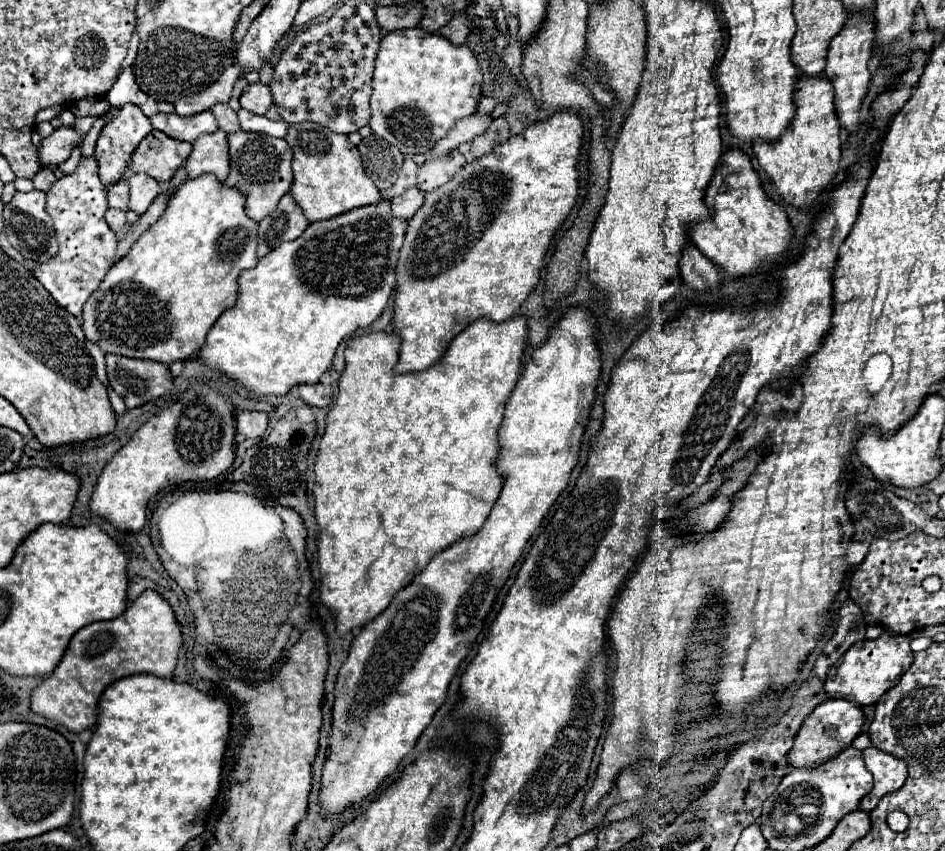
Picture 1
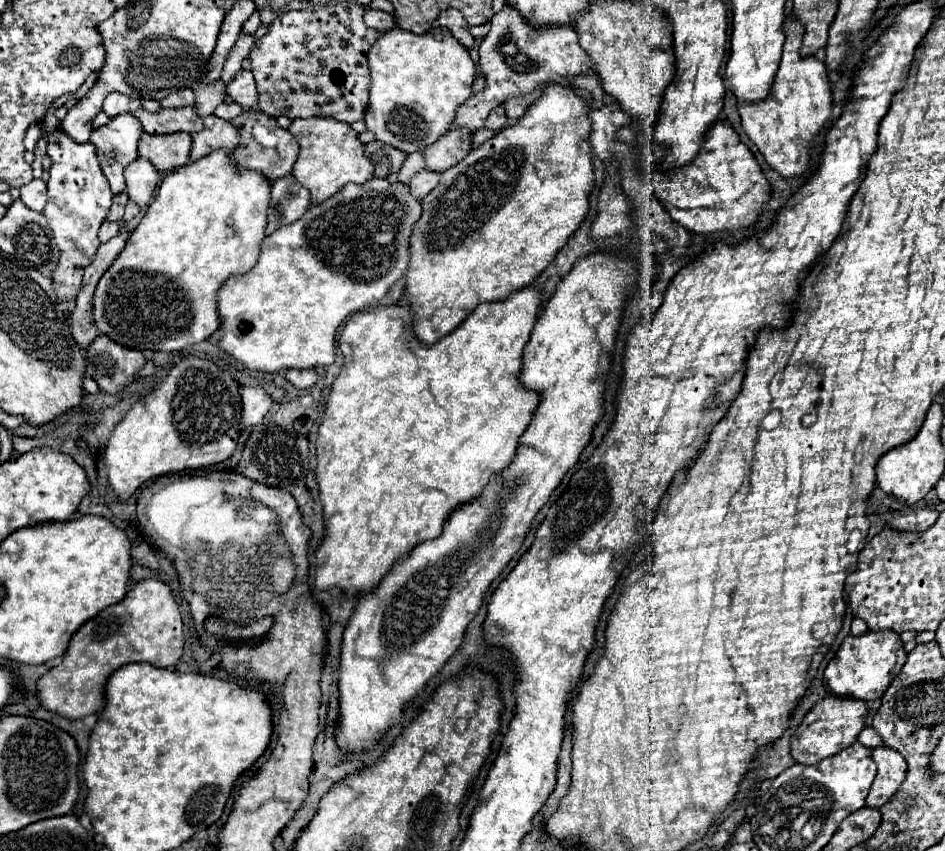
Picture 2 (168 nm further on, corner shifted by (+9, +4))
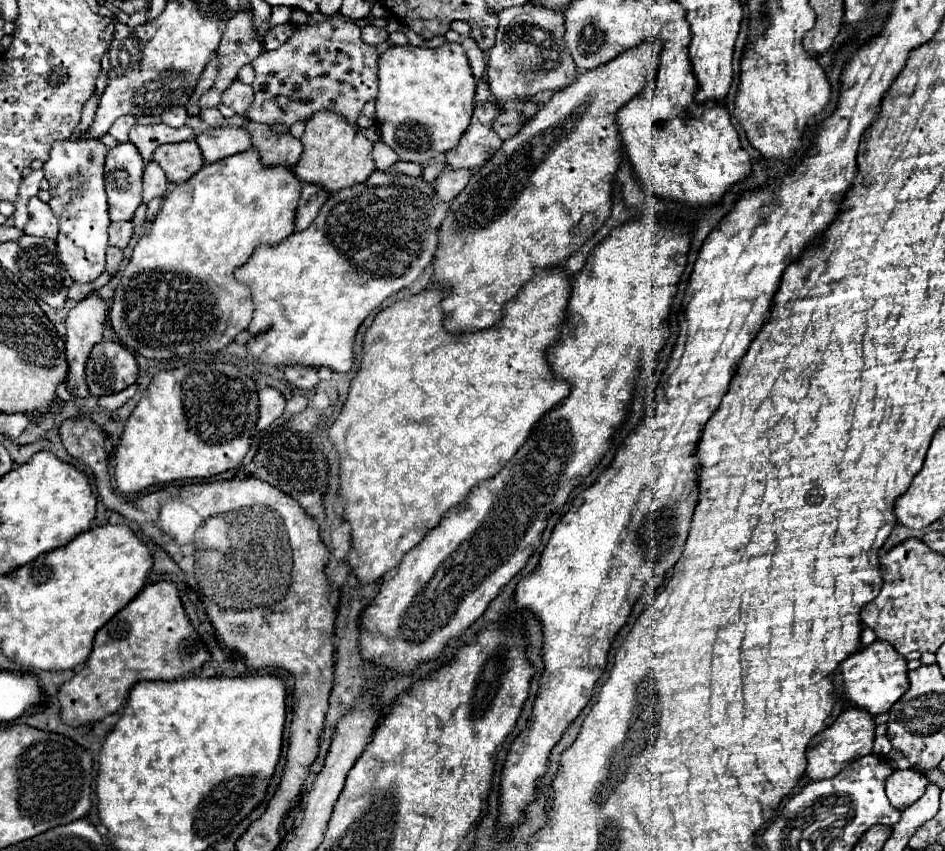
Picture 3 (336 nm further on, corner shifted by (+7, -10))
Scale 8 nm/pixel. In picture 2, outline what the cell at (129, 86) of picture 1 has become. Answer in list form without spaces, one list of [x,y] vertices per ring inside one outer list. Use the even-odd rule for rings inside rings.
[[[110,92],[102,104],[102,110],[108,114],[108,116],[118,116],[118,114],[124,114],[124,112],[134,112],[138,110],[142,104],[140,100],[136,98],[130,98],[126,94],[118,94],[118,92]]]

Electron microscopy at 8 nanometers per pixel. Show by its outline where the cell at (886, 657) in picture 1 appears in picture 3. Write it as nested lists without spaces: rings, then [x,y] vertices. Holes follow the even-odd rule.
[[[876,640],[870,646],[862,646],[856,654],[852,654],[848,660],[844,660],[838,670],[838,678],[842,680],[844,694],[852,706],[866,708],[870,714],[888,712],[894,702],[902,698],[902,694],[908,690],[908,668],[906,658],[894,650],[892,644]]]

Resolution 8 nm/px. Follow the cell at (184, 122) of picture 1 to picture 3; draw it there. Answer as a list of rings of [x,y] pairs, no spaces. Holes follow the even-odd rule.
[[[134,124],[128,132],[130,142],[138,148],[140,156],[148,164],[152,160],[152,154],[158,146],[170,144],[170,142],[184,142],[184,140],[194,140],[196,134],[192,128],[182,126],[182,128],[170,128],[166,124]]]

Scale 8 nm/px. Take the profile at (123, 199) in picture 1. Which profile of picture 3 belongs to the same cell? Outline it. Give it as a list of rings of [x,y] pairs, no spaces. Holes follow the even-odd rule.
[[[114,222],[114,224],[110,224],[110,228],[108,228],[110,246],[126,250],[130,240],[132,240],[132,230],[134,230],[132,222]]]

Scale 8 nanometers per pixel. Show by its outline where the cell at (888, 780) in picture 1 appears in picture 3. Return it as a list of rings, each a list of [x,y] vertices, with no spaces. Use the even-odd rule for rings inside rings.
[[[896,770],[886,780],[886,794],[890,802],[898,808],[912,806],[928,788],[928,778],[916,770]]]

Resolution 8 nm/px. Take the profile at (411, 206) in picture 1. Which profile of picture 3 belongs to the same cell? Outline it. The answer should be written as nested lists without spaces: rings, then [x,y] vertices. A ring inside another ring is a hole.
[[[446,170],[446,172],[442,172],[442,176],[438,176],[438,180],[434,182],[438,198],[446,200],[446,202],[454,200],[464,190],[464,186],[472,178],[472,174],[474,174],[472,170]]]

